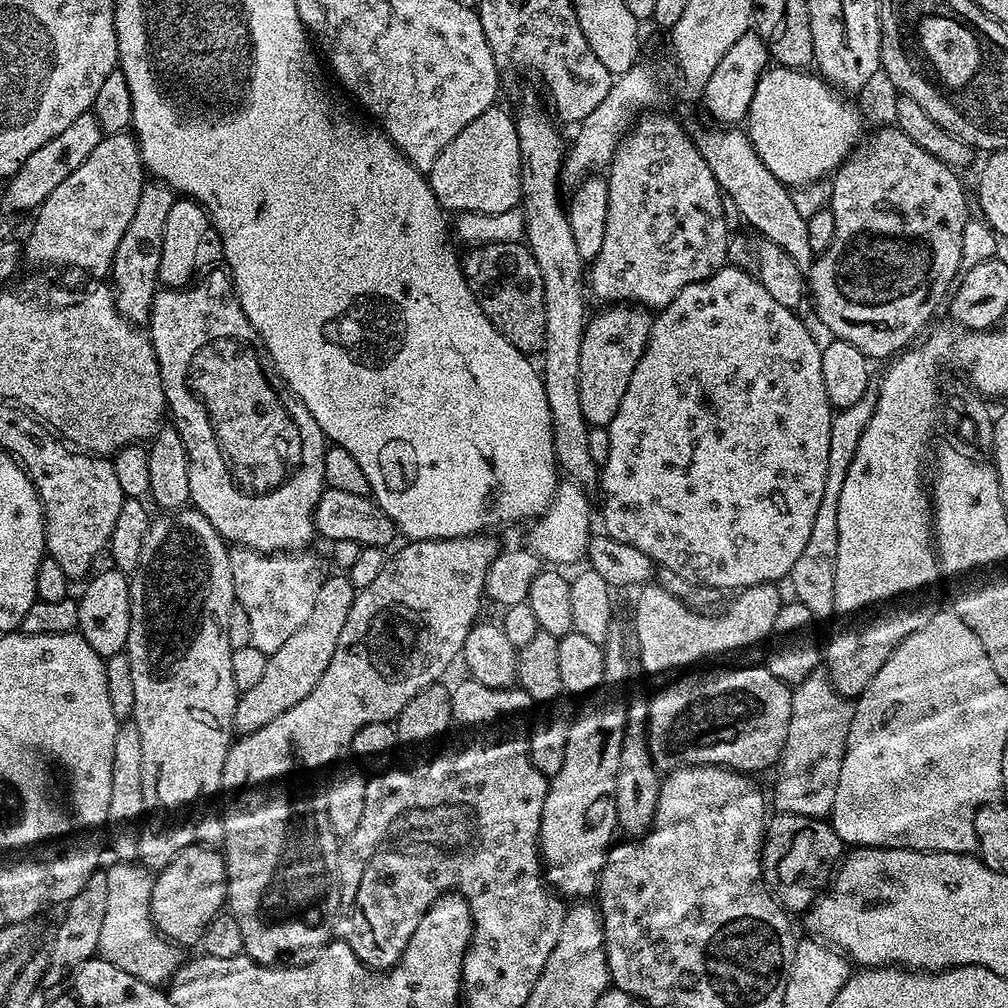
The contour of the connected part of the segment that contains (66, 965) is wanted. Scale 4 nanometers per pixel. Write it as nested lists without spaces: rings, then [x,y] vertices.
[[[97,870],[95,874],[88,879],[86,886],[82,890],[78,890],[78,894],[74,894],[74,898],[68,901],[63,909],[64,921],[56,928],[56,933],[52,936],[52,948],[47,949],[48,965],[46,966],[46,974],[44,975],[43,987],[45,989],[52,988],[55,984],[63,985],[65,981],[71,977],[72,971],[78,966],[82,966],[82,962],[93,959],[99,953],[98,938],[102,935],[102,921],[106,915],[106,905],[110,899],[110,886],[106,886],[106,871]]]

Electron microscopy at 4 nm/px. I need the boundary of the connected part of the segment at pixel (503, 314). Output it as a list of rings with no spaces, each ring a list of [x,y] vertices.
[[[494,242],[493,244],[477,244],[467,249],[468,253],[463,253],[462,267],[464,269],[464,277],[470,286],[470,290],[474,294],[474,298],[478,302],[478,306],[482,306],[482,310],[486,314],[486,318],[490,318],[490,322],[498,331],[500,331],[507,340],[512,343],[515,348],[525,354],[539,353],[544,346],[544,335],[546,334],[546,310],[544,309],[544,283],[542,282],[542,270],[538,270],[538,262],[534,258],[534,254],[528,249],[527,243],[524,242]]]

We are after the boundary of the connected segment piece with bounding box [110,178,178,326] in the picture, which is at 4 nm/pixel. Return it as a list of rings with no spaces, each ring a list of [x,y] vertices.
[[[152,178],[145,183],[142,198],[138,198],[138,207],[134,210],[134,219],[126,226],[126,234],[122,234],[122,242],[118,242],[118,250],[112,259],[110,280],[114,285],[116,306],[121,315],[135,326],[147,325],[152,316],[152,299],[158,291],[160,263],[162,262],[162,238],[166,234],[166,218],[170,214],[170,206],[178,199],[169,184]]]

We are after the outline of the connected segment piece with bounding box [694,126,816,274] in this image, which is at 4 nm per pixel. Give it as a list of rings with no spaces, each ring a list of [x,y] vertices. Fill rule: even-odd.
[[[728,126],[717,129],[696,134],[694,139],[696,148],[710,166],[721,193],[732,200],[738,216],[741,215],[760,232],[759,235],[763,239],[782,247],[806,274],[812,268],[816,254],[810,247],[807,217],[800,214],[794,205],[792,192],[766,168],[766,164],[758,157],[747,133],[741,127]]]

